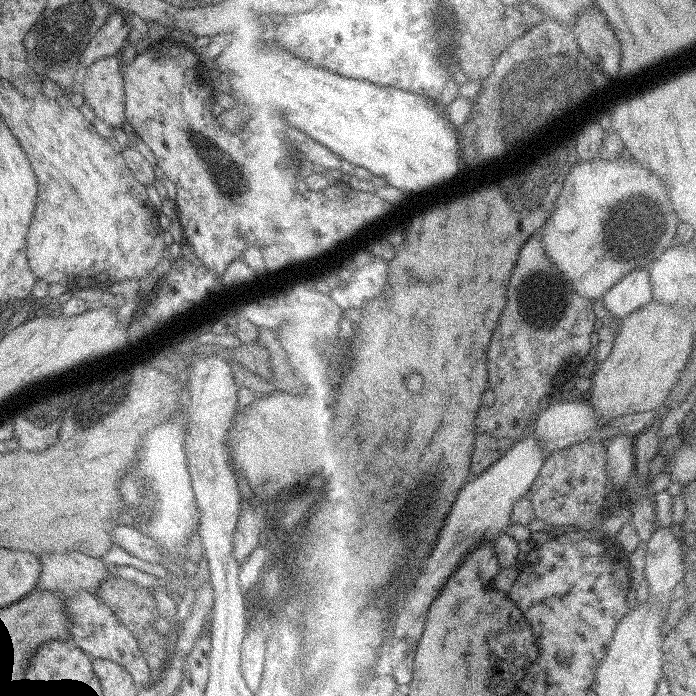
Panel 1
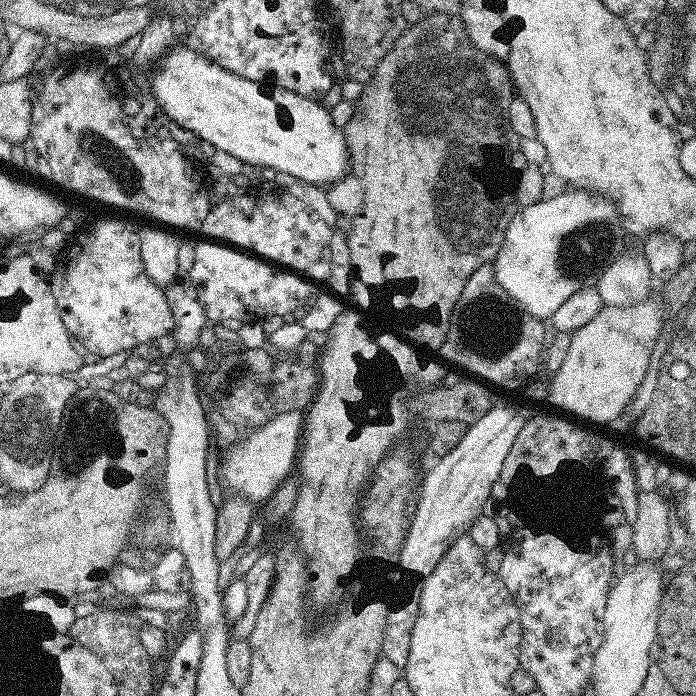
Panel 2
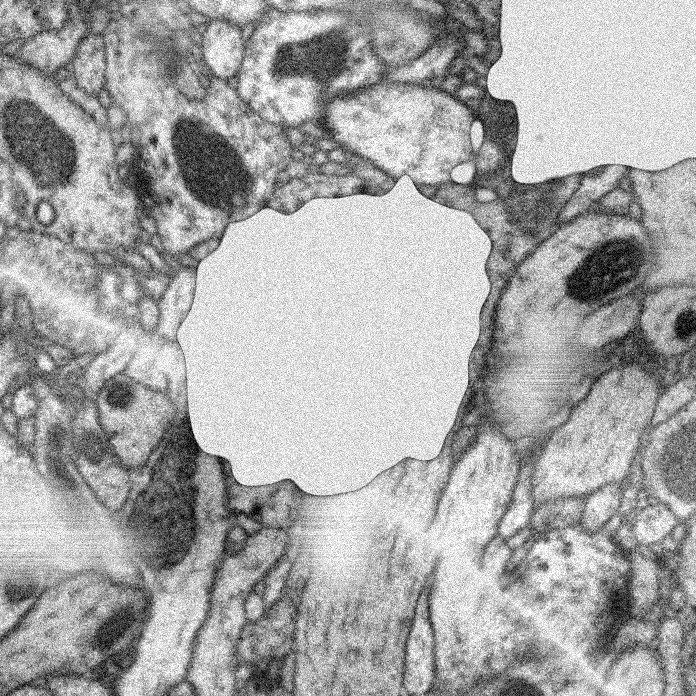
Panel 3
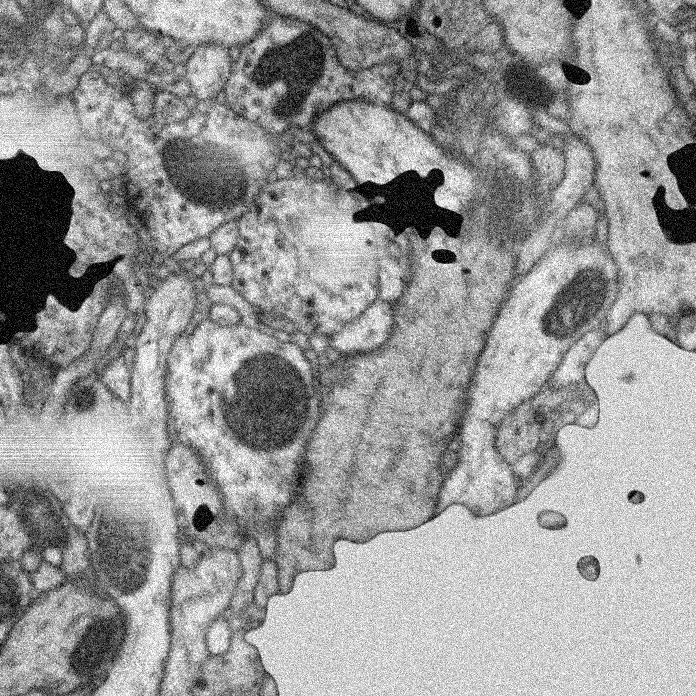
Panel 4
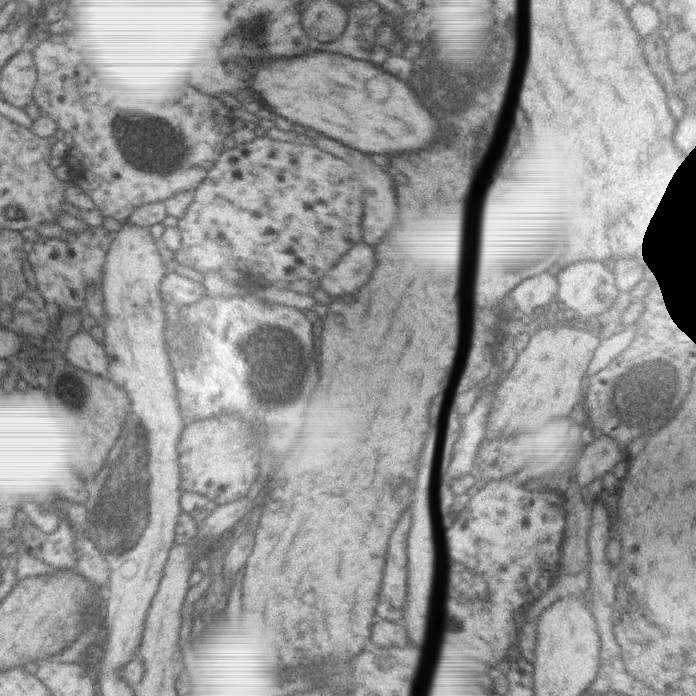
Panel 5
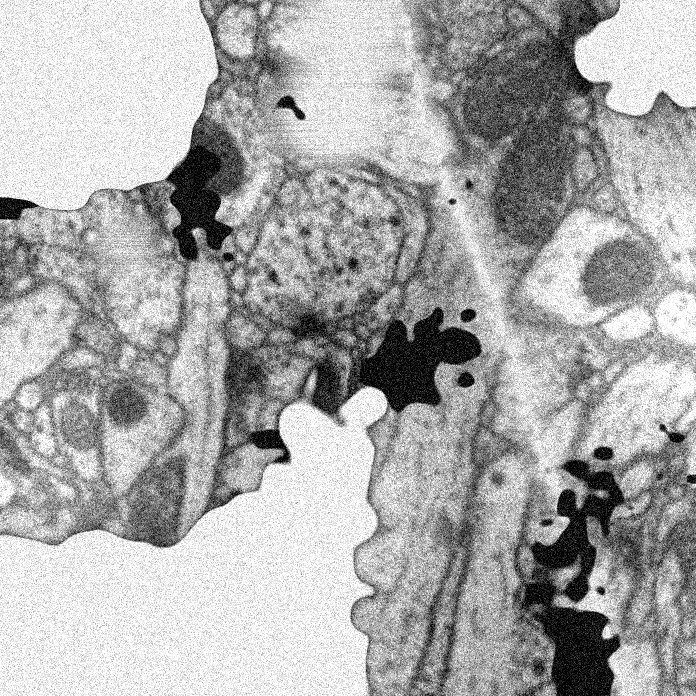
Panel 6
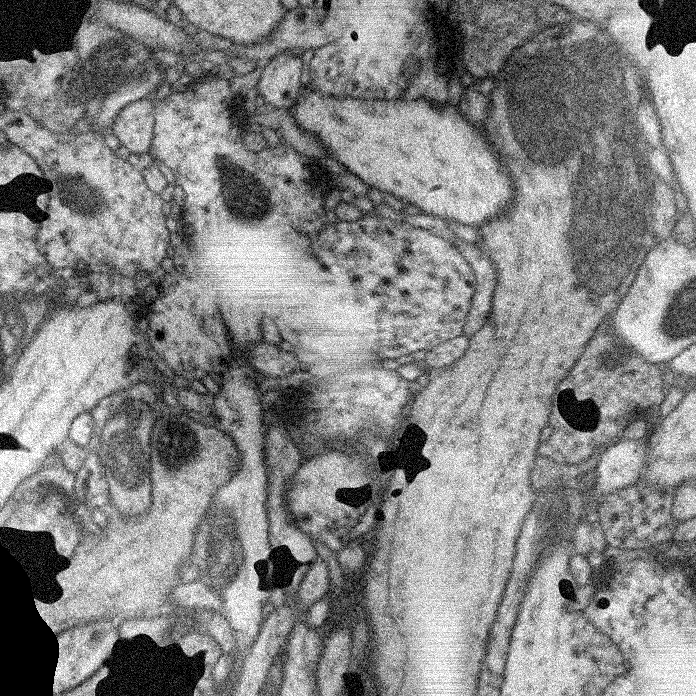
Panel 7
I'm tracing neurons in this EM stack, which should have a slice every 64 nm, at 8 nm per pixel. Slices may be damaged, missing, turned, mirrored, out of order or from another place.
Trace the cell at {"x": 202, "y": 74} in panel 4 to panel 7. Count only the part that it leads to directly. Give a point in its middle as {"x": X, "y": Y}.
{"x": 281, "y": 82}

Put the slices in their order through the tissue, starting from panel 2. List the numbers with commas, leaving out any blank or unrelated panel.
2, 1, 7, 6, 5, 3, 4

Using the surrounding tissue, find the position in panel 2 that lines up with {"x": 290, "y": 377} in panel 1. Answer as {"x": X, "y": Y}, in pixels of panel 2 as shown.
{"x": 251, "y": 403}

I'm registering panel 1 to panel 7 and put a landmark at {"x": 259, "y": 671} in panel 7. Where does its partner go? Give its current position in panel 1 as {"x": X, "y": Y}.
{"x": 187, "y": 640}

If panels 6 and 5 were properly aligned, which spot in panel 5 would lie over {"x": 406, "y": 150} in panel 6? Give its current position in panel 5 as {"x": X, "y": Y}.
{"x": 350, "y": 115}

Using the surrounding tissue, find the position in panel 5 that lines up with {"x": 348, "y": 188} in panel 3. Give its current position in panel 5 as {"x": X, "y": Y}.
{"x": 303, "y": 153}

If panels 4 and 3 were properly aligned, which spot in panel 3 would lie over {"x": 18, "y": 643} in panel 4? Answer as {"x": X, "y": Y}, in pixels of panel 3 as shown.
{"x": 36, "y": 623}

